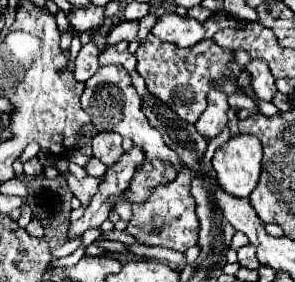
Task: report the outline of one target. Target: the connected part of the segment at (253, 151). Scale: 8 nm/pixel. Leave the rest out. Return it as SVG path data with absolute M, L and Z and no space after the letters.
M238 133L216 149L212 157L220 187L234 197L248 197L262 171L262 143L254 135Z

